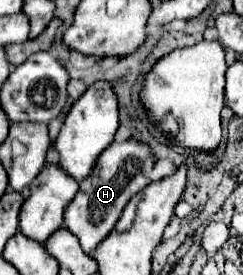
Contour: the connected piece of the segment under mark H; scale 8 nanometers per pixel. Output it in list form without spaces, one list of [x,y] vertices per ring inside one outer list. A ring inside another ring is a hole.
[[[136,139],[112,143],[106,151],[102,151],[102,155],[98,157],[98,167],[94,167],[94,175],[80,183],[76,197],[64,213],[66,229],[70,229],[80,239],[80,245],[86,253],[92,253],[96,249],[96,245],[114,229],[126,203],[150,183],[148,173],[152,171],[154,163],[156,159],[152,157],[152,149]]]

